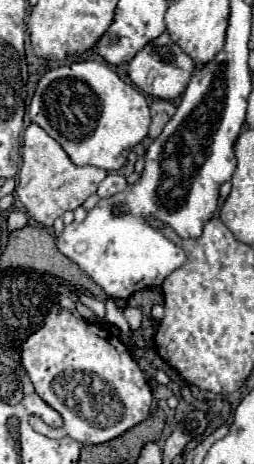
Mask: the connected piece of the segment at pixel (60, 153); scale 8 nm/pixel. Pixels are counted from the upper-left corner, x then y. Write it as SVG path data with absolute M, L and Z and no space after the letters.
M31 123L23 135L23 165L19 171L17 197L27 213L43 227L53 227L53 221L67 209L77 209L89 195L97 193L97 185L107 177L107 171L97 167L73 165L63 147L51 139L39 125Z

